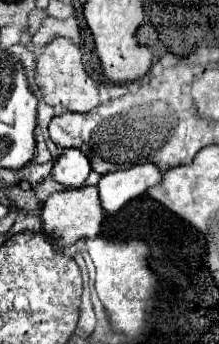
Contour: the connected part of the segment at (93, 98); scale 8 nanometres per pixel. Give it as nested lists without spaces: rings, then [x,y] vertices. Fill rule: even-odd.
[[[53,38],[37,58],[35,68],[37,86],[43,92],[43,98],[51,106],[59,106],[69,112],[91,112],[99,106],[99,92],[93,78],[85,72],[81,62],[81,50],[67,38]]]

